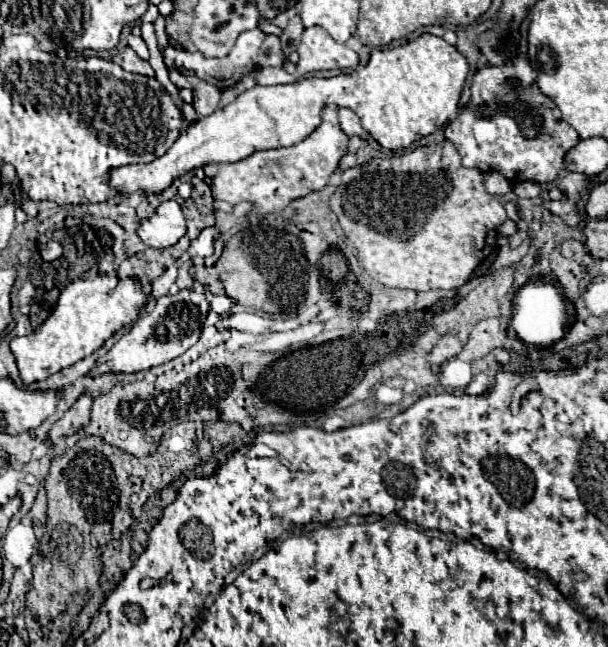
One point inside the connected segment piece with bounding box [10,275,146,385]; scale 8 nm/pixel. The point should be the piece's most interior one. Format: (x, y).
(89, 311)

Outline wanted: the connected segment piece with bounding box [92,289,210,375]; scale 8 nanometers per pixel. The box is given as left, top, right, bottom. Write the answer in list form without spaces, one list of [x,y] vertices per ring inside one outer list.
[[[182,289],[176,295],[162,295],[156,301],[156,307],[142,315],[128,333],[124,333],[116,345],[98,359],[96,369],[92,375],[100,375],[104,371],[144,371],[156,365],[162,365],[166,361],[172,361],[174,357],[182,355],[188,347],[192,347],[200,335],[202,335],[202,323],[206,321],[210,303],[206,297],[206,291],[196,289]]]

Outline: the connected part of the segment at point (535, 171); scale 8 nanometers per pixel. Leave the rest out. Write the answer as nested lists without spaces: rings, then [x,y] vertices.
[[[514,57],[510,63],[502,67],[486,65],[476,71],[472,79],[472,97],[468,103],[468,113],[462,111],[462,117],[456,117],[446,129],[444,135],[450,139],[456,149],[460,151],[464,167],[478,167],[480,171],[500,171],[512,183],[520,181],[536,181],[536,183],[552,183],[558,179],[558,173],[564,167],[564,155],[570,147],[574,147],[580,137],[578,133],[562,119],[556,103],[542,95],[540,87],[536,85],[536,73],[524,57]]]

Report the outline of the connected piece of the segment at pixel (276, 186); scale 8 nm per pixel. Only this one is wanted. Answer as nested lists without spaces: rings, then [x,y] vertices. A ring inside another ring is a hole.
[[[332,107],[324,109],[322,125],[308,135],[304,141],[292,147],[278,147],[266,151],[254,151],[254,155],[238,163],[220,163],[218,175],[212,179],[212,197],[228,201],[232,205],[240,201],[252,201],[256,213],[278,213],[290,201],[308,195],[310,191],[320,191],[330,175],[338,169],[338,161],[346,155],[348,135],[340,129],[338,113]]]

